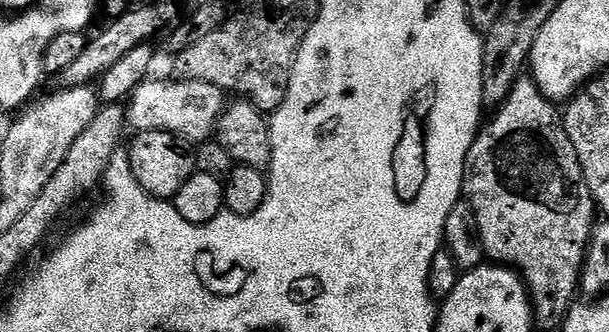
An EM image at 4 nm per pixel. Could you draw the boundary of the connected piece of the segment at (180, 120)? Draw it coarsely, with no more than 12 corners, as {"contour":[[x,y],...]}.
{"contour":[[144,80],[126,101],[136,133],[195,146],[216,135],[223,89]]}

